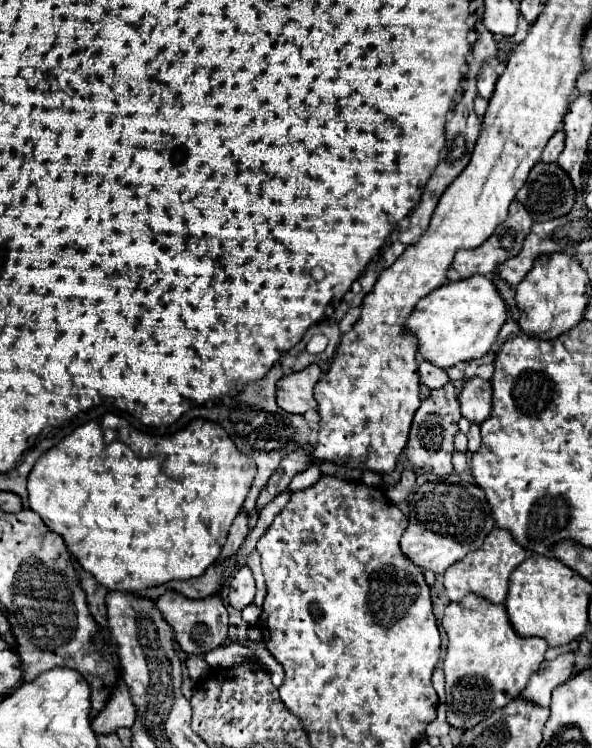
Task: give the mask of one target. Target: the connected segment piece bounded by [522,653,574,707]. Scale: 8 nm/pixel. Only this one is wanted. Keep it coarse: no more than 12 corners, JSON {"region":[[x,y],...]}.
{"region":[[574,653],[546,661],[522,695],[548,707],[552,689],[570,679]]}

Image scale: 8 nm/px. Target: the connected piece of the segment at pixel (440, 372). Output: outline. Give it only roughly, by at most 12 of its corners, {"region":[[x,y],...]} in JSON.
{"region":[[426,359],[418,363],[420,381],[438,389],[450,381],[446,369]]}

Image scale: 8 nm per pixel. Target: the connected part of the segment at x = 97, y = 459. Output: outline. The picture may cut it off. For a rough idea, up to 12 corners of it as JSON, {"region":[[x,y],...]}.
{"region":[[195,419],[74,429],[28,503],[106,589],[202,575],[256,463]]}

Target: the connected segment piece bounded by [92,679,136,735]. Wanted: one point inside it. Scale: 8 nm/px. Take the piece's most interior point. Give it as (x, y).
(120, 712)

